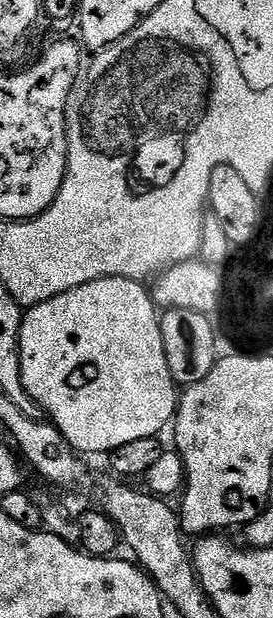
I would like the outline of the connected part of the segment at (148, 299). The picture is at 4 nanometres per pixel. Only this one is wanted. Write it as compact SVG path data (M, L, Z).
M102 278L89 284L81 284L81 288L73 288L69 292L61 292L61 296L53 296L53 300L45 300L41 304L30 307L23 315L21 332L19 333L19 367L21 380L27 389L27 395L34 400L40 411L44 410L46 417L59 429L61 436L80 455L103 454L110 455L112 450L121 448L121 444L129 444L132 440L145 440L162 435L162 430L168 429L169 423L175 417L177 409L177 387L169 372L169 360L165 360L165 344L161 340L159 327L160 311L149 293L148 287L142 282L134 282L128 278Z

